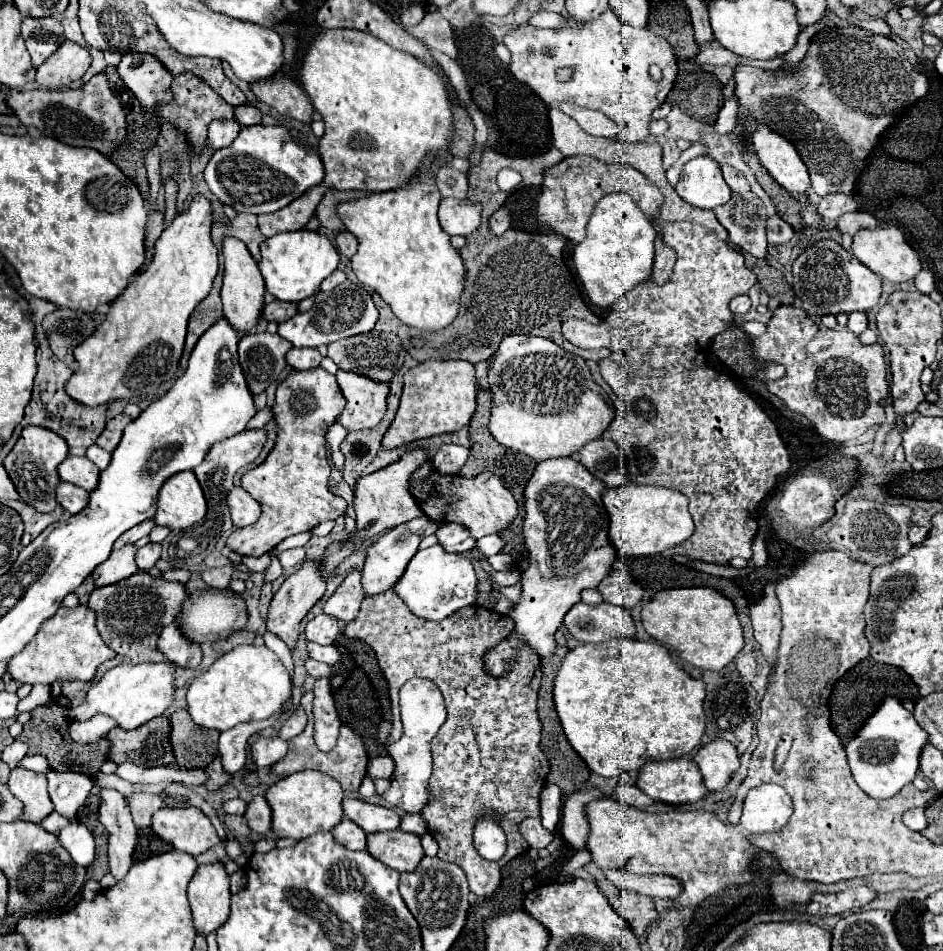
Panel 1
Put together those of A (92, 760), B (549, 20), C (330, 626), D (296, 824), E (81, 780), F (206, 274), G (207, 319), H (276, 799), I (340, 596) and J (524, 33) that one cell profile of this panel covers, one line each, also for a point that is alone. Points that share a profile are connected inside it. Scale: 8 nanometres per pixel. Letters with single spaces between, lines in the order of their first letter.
A
B
C
D H
E
F
G
I
J

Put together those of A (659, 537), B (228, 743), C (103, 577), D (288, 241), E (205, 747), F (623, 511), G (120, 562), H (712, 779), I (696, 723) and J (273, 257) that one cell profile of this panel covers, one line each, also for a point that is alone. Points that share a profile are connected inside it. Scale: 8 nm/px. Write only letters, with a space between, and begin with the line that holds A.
A F
B
C G
D J
E
H
I

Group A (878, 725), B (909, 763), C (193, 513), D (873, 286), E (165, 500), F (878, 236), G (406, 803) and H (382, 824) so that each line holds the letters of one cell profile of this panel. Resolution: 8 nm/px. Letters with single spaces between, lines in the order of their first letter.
A B
C E
D
F
G
H

